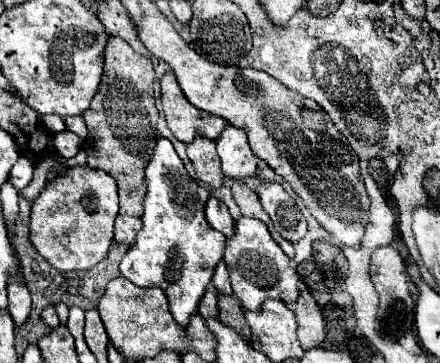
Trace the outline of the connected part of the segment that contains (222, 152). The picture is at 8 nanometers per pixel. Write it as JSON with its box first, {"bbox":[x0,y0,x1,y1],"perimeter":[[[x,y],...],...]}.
{"bbox":[217,125,259,183],"perimeter":[[[227,125],[227,129],[217,139],[217,153],[221,157],[221,169],[225,177],[231,177],[239,183],[247,183],[247,179],[257,179],[259,159],[251,151],[243,129]]]}

